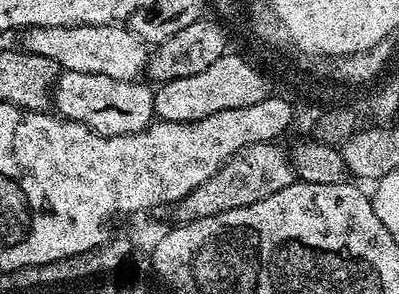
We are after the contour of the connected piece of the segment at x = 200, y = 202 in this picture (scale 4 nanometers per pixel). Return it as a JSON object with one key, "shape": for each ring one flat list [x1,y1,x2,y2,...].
{"shape":[[277,143,250,144,243,152,232,157,226,164,212,174,206,182,200,182,196,190,192,190,176,205,178,224,187,224,200,218,212,218,212,214,224,214,228,210,236,210,244,206,252,206,252,202,260,202,272,194,280,194,284,186,295,183,296,177,292,161,285,151,278,149]]}

